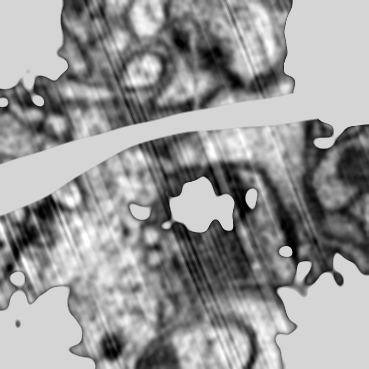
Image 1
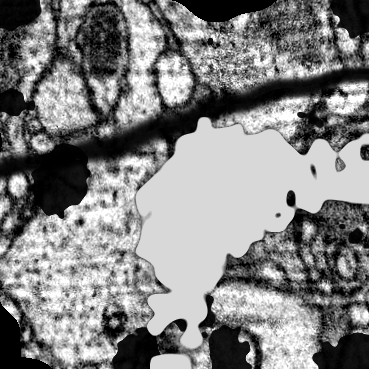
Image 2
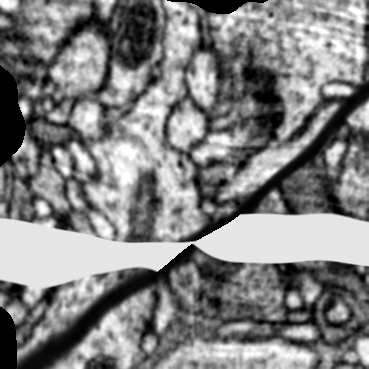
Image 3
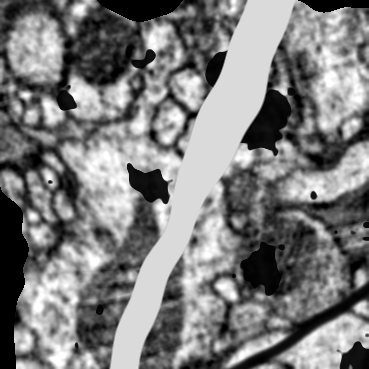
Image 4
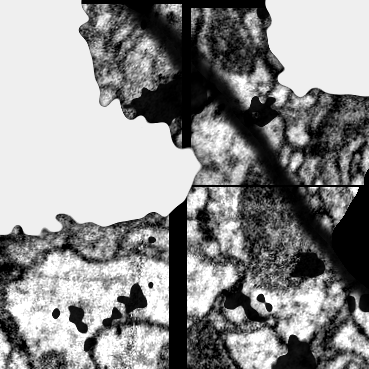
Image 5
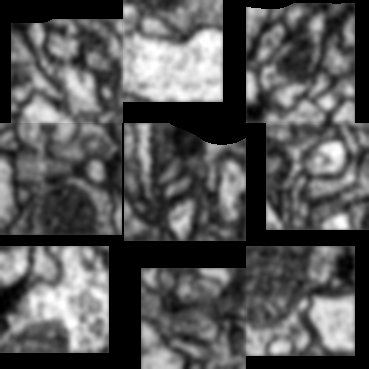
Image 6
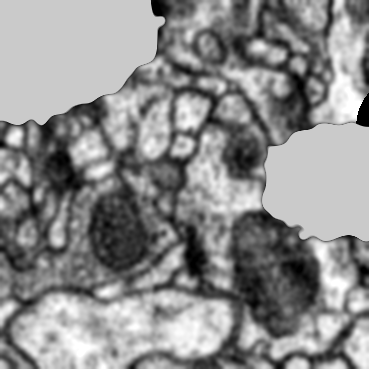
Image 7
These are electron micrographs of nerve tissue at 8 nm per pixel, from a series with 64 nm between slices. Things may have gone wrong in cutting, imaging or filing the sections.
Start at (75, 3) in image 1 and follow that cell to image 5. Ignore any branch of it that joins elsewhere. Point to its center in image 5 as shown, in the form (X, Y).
(241, 80)

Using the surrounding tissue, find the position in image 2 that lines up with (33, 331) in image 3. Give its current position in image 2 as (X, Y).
(15, 237)

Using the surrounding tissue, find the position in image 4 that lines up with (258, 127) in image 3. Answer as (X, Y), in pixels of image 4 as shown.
(287, 147)

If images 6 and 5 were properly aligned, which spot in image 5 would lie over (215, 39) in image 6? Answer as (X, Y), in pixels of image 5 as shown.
(50, 259)

